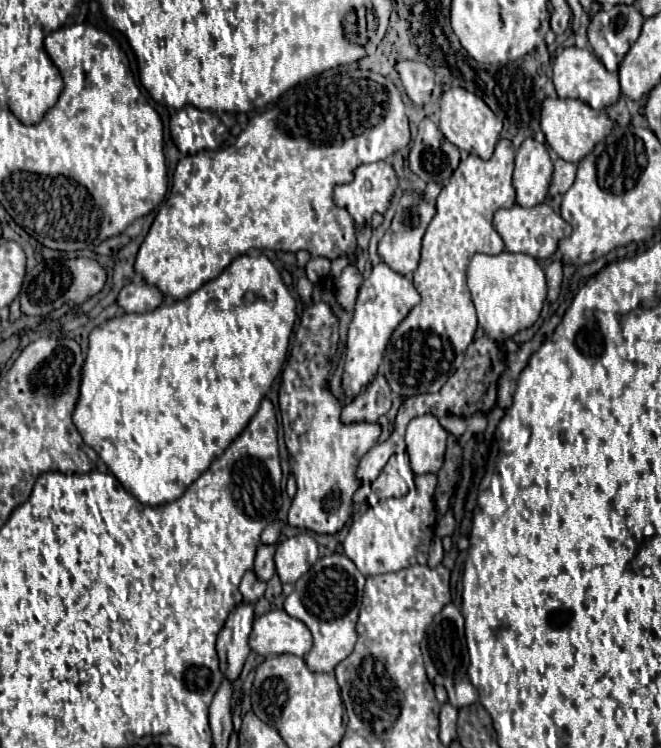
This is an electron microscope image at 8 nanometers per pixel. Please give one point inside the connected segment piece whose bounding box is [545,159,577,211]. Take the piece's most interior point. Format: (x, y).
(564, 175)

